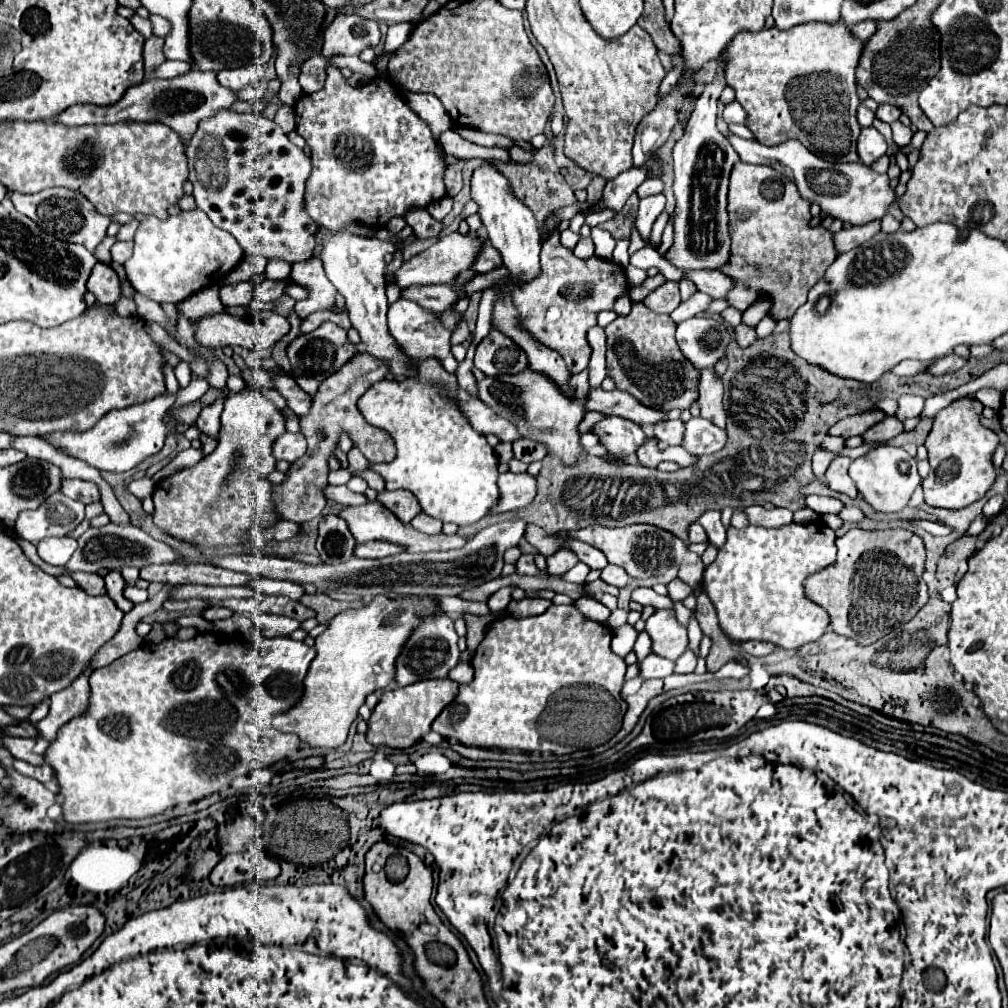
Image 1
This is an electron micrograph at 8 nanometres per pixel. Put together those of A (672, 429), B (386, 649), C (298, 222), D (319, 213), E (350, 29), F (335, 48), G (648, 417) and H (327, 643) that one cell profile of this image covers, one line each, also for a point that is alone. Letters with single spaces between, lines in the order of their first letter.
A
B H
C
D
E F
G

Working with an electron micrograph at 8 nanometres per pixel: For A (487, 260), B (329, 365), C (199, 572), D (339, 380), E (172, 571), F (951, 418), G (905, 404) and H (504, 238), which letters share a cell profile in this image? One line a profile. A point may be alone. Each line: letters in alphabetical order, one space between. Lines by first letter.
A
B
C E
D
F
G
H

